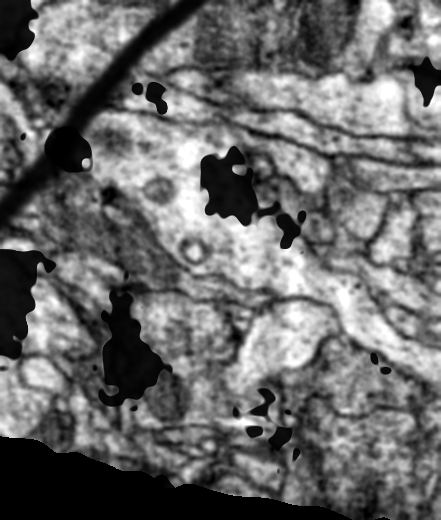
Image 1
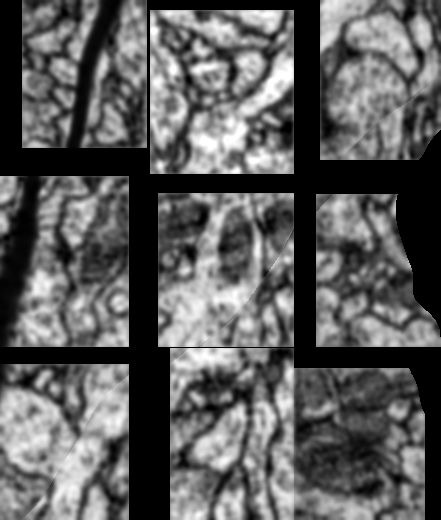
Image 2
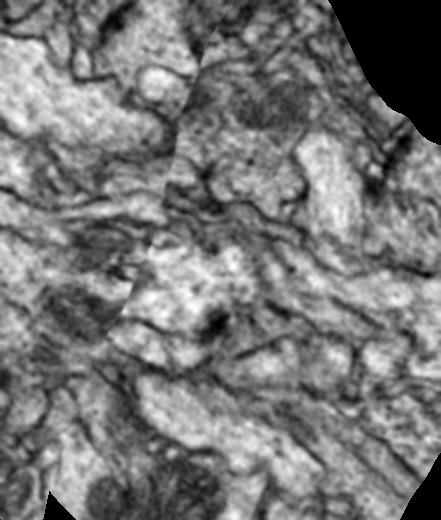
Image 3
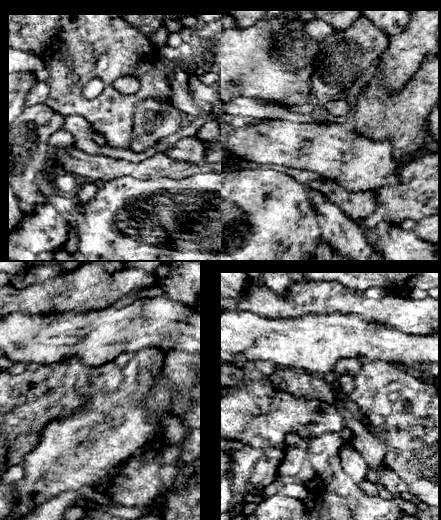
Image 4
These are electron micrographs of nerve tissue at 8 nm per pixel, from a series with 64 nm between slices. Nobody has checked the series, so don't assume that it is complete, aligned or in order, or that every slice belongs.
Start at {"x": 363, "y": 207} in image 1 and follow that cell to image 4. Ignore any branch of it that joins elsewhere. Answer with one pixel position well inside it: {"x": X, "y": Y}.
{"x": 181, "y": 280}

